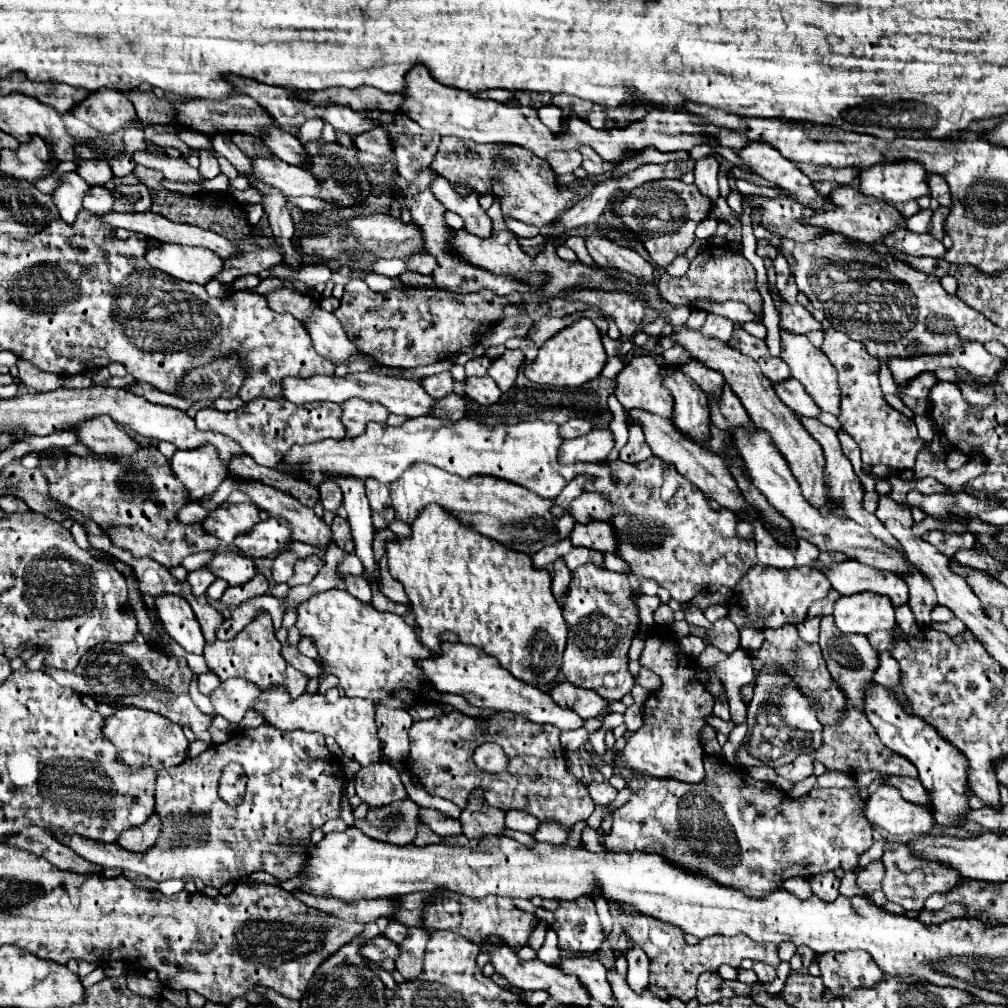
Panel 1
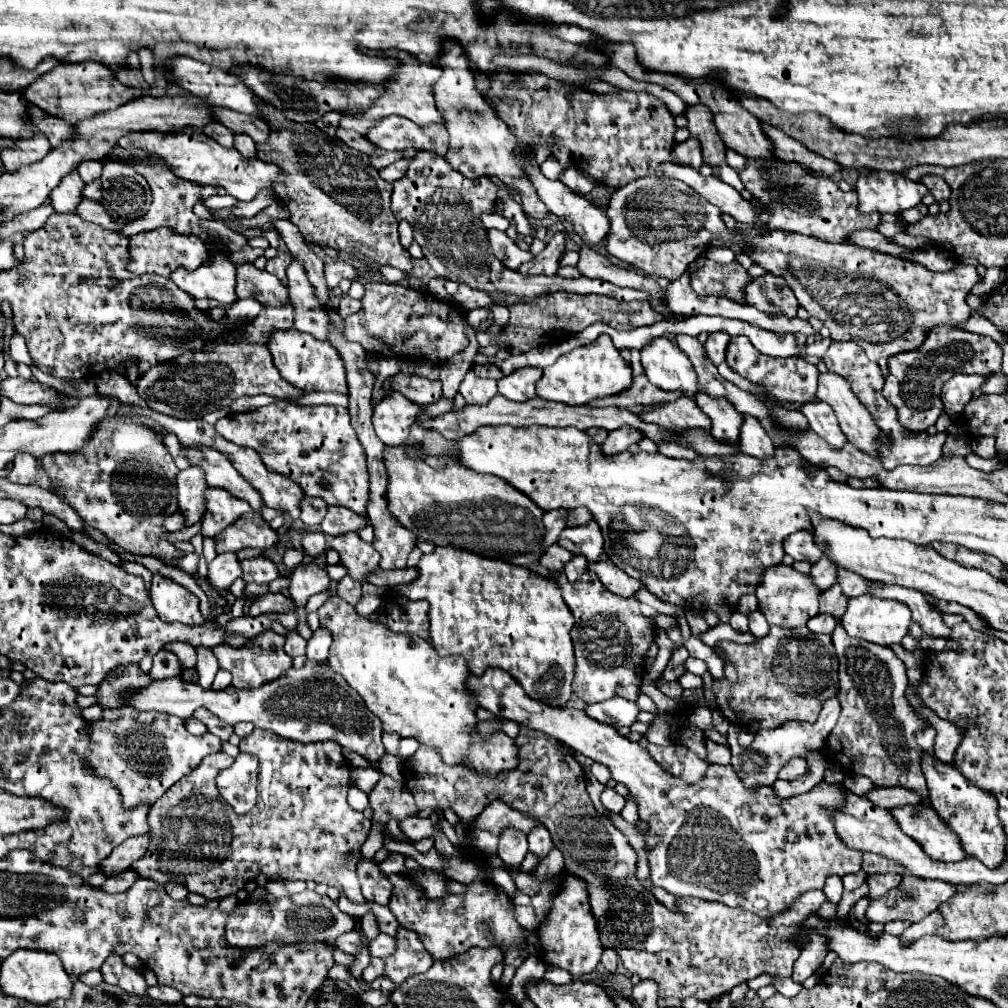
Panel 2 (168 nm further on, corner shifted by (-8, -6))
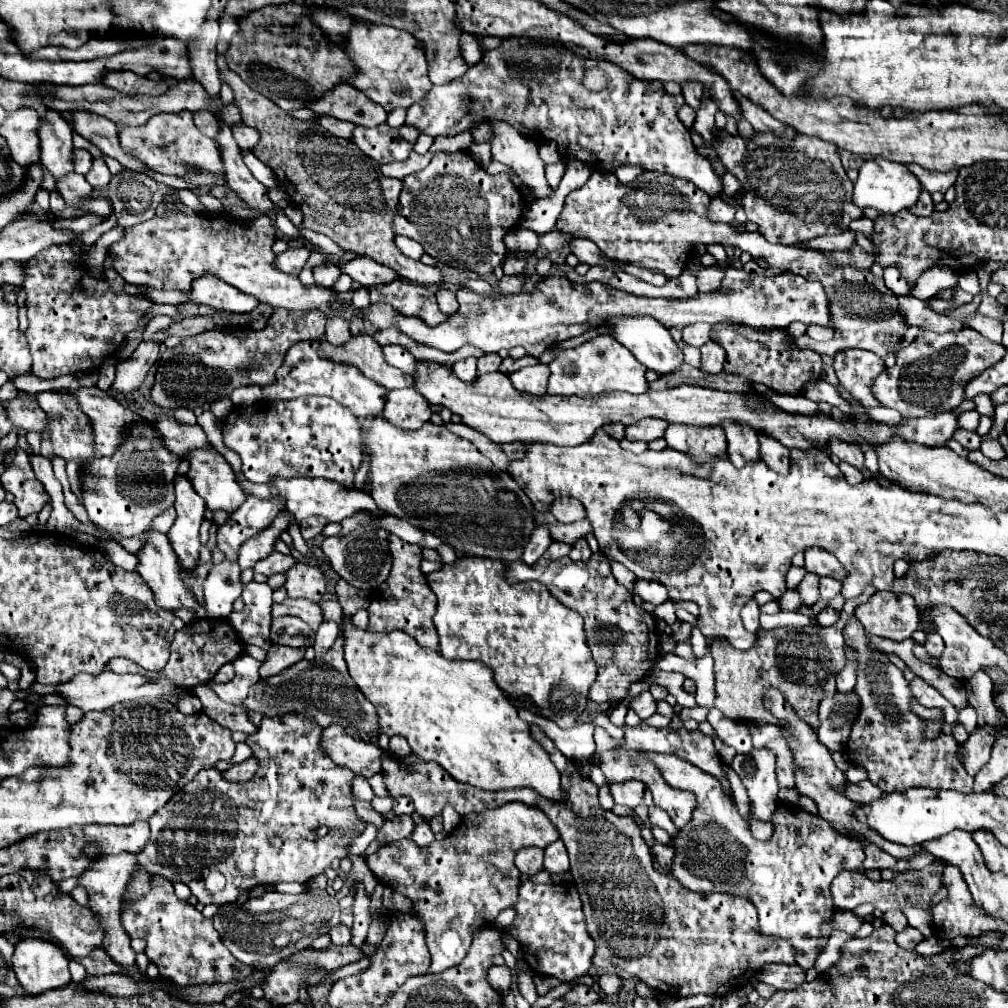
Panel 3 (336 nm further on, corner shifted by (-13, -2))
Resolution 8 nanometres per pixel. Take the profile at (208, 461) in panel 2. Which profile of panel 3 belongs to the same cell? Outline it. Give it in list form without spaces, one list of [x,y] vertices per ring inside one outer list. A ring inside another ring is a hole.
[[[160,415],[156,419],[156,427],[164,439],[164,445],[178,455],[178,459],[188,457],[188,453],[196,449],[210,449],[206,433],[200,425],[182,425],[172,415]]]

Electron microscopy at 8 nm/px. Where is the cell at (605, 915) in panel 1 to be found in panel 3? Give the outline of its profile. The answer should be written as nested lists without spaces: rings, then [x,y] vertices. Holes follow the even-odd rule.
[[[606,973],[606,975],[598,977],[596,983],[598,983],[598,987],[600,987],[608,997],[616,995],[616,993],[622,989],[622,979],[620,979],[616,973]]]

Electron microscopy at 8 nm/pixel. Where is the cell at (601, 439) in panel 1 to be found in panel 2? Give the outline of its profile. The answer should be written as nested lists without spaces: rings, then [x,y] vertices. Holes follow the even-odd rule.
[[[619,427],[615,431],[609,431],[609,437],[603,443],[603,453],[617,455],[627,451],[633,443],[639,443],[643,439],[643,431],[635,427]]]

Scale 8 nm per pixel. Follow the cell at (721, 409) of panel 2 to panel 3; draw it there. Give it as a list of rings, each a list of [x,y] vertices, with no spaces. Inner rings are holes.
[[[724,421],[722,429],[728,439],[728,459],[736,467],[742,467],[744,461],[758,459],[758,439],[756,439],[754,429],[750,429],[750,425],[736,423],[736,421]]]

